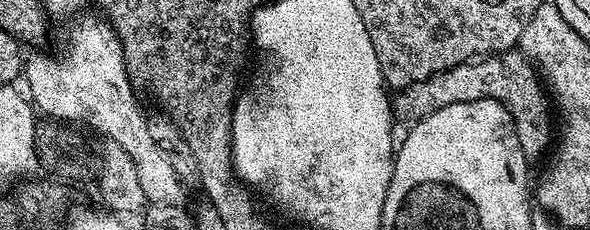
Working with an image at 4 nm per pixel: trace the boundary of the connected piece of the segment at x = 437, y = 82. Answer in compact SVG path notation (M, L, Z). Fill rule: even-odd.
M519 51L494 53L474 61L468 61L466 64L453 69L436 73L426 81L413 81L412 84L399 90L391 98L392 112L401 122L415 123L424 117L429 117L434 111L438 111L442 107L450 107L450 103L470 103L474 99L490 99L491 97L498 103L502 103L506 107L506 111L510 111L518 131L518 143L522 143L522 151L528 158L536 159L536 157L542 156L547 151L548 144L551 141L553 144L554 141L554 109L550 104L549 94L542 84L542 78L536 66Z

